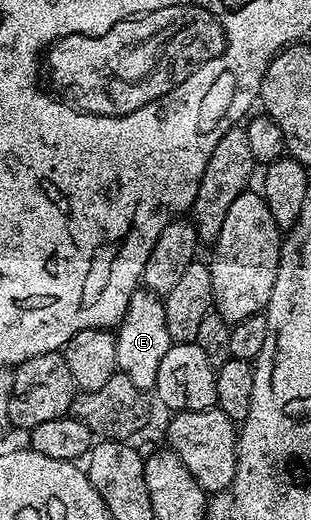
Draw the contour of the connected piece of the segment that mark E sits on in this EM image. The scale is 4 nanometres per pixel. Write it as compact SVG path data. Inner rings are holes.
M143 286L137 288L126 306L126 314L120 320L114 335L118 350L117 369L123 376L130 378L134 386L145 390L155 389L158 366L162 366L162 358L166 358L166 350L170 350L173 345L170 330L166 330L166 310L163 299Z

